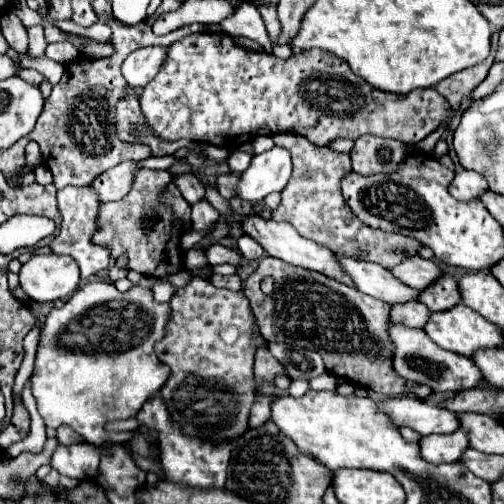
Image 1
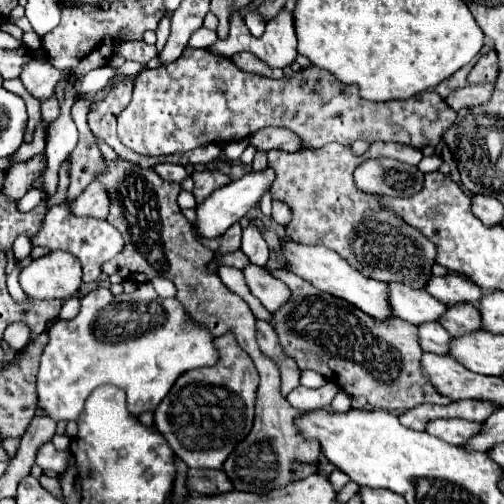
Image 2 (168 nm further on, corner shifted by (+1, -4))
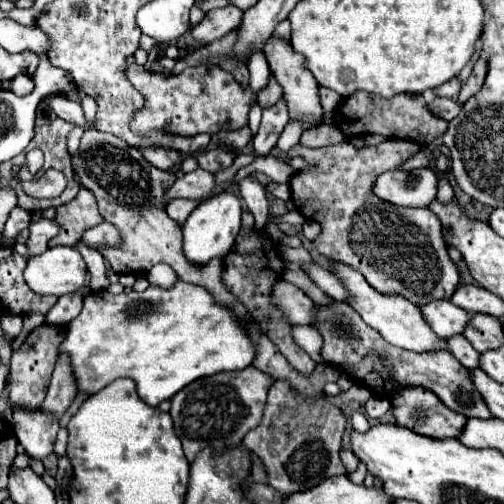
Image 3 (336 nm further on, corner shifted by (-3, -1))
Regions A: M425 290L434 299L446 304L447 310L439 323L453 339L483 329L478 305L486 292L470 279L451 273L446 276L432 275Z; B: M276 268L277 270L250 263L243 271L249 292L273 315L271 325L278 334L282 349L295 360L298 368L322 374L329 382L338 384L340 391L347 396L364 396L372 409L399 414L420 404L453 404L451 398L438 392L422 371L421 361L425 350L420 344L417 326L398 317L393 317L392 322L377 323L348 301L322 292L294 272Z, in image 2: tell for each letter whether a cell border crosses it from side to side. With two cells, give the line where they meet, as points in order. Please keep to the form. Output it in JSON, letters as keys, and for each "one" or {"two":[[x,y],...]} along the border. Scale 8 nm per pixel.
{"A":{"two":[[477,306],[465,302],[447,307]]},"B":{"two":[[269,268],[290,291],[289,300],[272,314]]}}

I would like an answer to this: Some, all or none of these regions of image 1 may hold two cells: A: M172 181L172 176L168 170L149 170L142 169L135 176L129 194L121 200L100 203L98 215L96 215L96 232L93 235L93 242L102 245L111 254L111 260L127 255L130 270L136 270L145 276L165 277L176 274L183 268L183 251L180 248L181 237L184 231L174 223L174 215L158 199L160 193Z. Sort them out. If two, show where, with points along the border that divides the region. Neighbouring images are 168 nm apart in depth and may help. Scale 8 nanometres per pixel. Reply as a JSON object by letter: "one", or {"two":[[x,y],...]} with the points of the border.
{"A":"one"}

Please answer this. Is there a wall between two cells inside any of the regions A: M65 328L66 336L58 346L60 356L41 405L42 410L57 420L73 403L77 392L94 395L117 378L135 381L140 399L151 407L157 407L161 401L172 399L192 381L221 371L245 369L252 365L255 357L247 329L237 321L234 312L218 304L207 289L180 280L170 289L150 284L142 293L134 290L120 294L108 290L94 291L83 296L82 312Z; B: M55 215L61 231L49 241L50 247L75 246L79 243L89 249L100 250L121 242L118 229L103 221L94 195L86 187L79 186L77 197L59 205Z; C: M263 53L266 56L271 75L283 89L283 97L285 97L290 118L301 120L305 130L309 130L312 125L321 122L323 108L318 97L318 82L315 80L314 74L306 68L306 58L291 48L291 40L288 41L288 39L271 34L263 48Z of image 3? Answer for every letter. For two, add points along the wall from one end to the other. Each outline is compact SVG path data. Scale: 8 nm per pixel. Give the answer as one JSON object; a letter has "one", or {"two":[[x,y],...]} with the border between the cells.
{"A":{"two":[[60,355],[64,353],[69,359],[77,391]]},"B":{"two":[[102,222],[89,226],[80,235],[78,242]]},"C":"one"}

